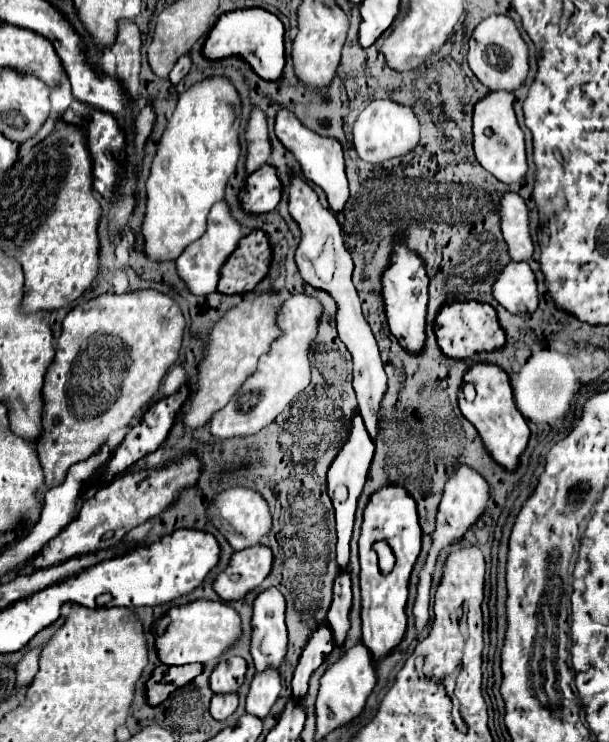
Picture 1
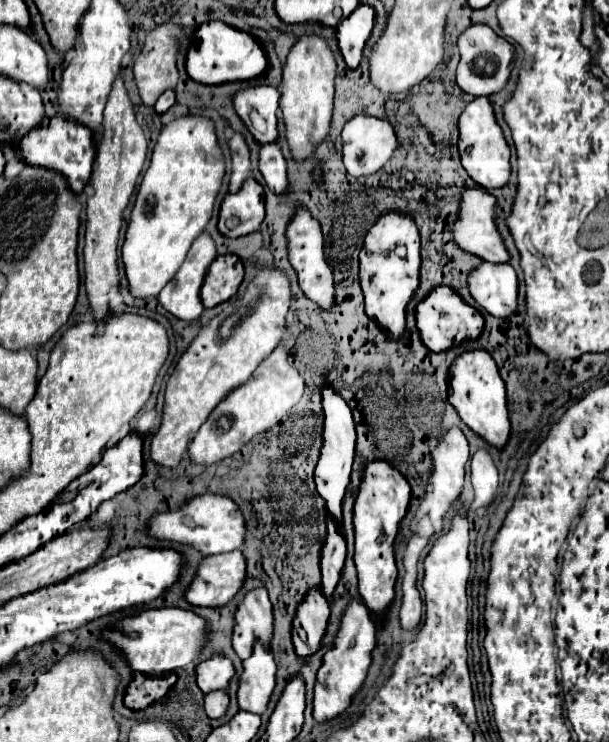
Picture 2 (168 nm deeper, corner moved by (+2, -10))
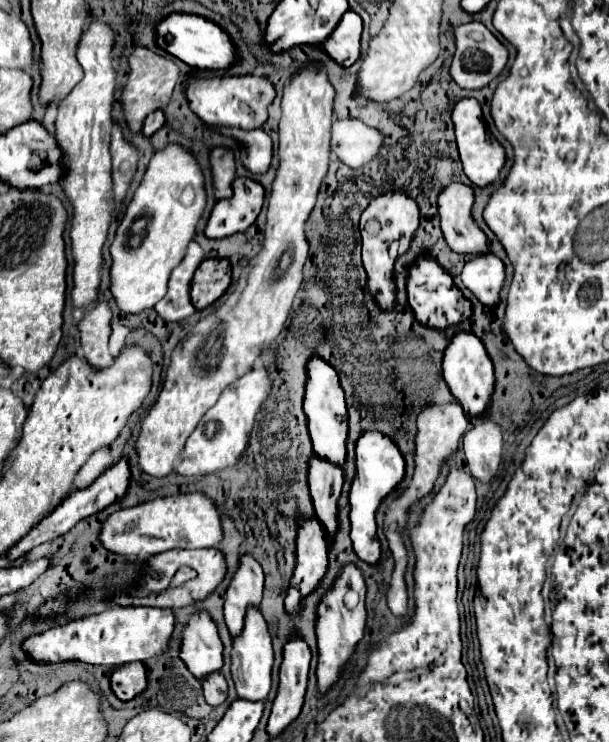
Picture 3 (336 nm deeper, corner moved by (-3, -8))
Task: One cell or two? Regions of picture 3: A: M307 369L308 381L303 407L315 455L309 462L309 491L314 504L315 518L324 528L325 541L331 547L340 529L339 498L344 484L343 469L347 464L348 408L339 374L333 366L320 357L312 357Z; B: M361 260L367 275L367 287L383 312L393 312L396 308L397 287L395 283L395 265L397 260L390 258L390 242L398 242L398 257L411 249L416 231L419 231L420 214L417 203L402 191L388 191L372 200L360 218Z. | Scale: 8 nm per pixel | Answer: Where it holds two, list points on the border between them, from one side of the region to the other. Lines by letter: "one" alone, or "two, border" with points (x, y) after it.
A: two, border (315, 456), (329, 462), (343, 468)
B: one

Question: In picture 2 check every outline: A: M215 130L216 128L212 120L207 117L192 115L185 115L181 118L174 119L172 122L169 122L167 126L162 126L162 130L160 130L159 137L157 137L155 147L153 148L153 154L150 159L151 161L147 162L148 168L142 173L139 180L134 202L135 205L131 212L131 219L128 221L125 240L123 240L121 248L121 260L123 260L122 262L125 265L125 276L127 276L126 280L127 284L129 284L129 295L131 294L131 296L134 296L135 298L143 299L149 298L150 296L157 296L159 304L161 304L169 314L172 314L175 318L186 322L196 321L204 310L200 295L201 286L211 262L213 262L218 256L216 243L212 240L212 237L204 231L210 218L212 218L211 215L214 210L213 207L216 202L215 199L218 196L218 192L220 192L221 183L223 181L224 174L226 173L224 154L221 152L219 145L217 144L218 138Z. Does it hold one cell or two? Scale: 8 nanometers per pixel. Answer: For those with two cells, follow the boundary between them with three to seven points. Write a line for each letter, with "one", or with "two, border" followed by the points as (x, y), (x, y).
A: two, border (204, 231), (190, 244), (184, 260), (157, 295)

